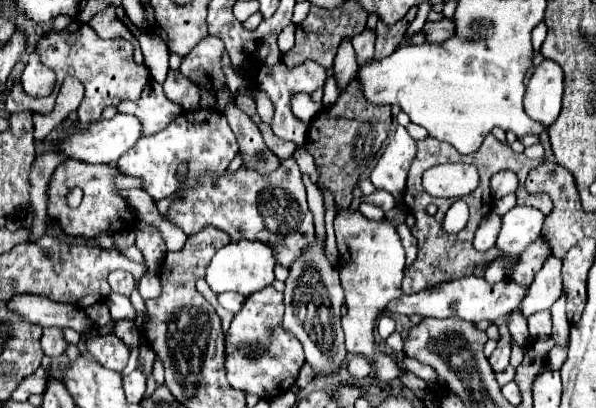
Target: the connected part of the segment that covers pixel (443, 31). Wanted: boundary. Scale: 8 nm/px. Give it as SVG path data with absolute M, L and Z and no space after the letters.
M442 19L438 23L426 23L422 33L426 35L426 43L442 43L454 35L452 19Z

